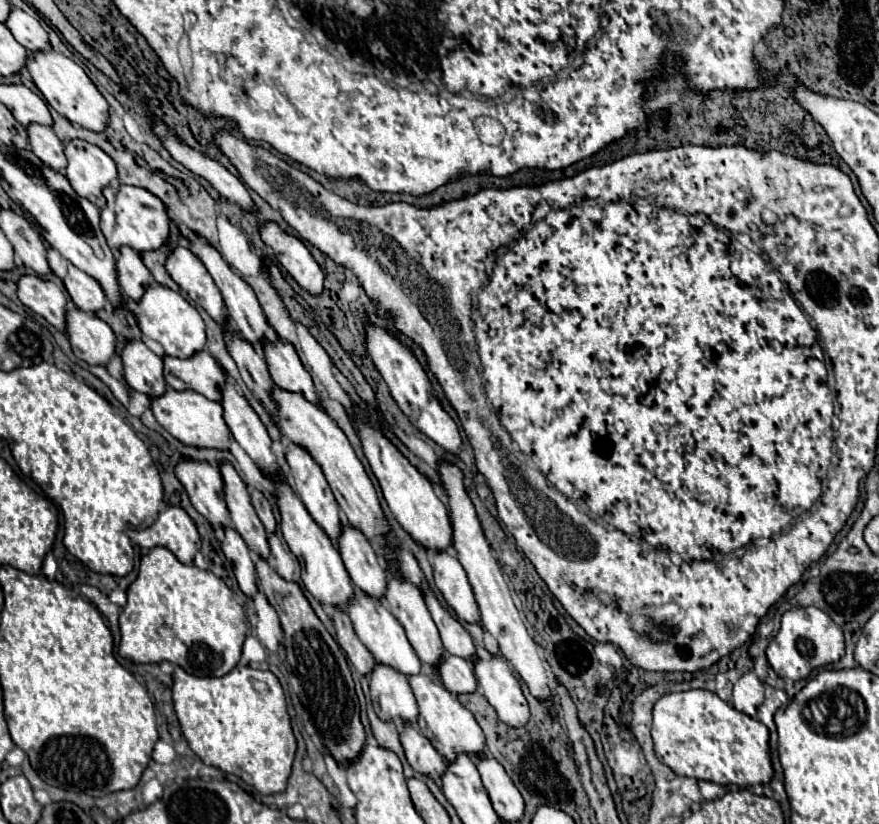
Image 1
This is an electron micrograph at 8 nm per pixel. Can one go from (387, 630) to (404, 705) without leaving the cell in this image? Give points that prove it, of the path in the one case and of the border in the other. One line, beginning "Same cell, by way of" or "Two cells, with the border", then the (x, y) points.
Two cells, with the border (376, 663), (388, 665), (389, 667), (395, 668), (395, 671), (402, 673), (403, 675), (405, 675), (406, 678), (408, 678)

